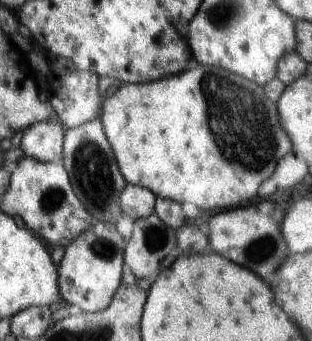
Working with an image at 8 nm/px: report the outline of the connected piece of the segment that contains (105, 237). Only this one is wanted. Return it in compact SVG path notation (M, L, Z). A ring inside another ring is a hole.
M96 222L71 241L63 251L57 269L57 285L60 304L74 311L96 313L105 310L122 281L124 239L115 225Z

